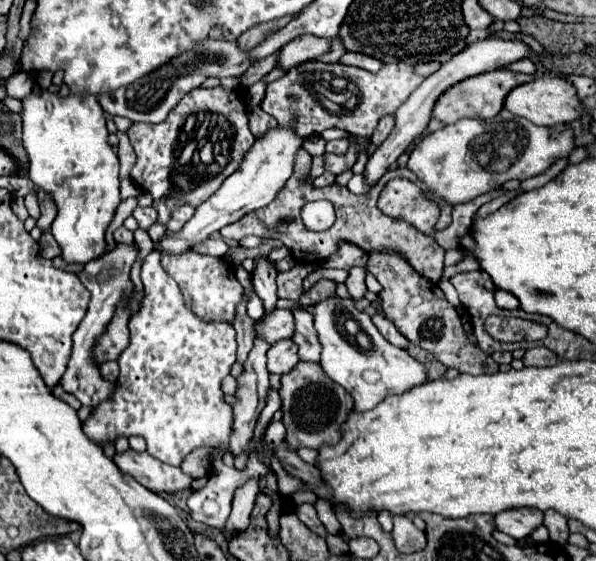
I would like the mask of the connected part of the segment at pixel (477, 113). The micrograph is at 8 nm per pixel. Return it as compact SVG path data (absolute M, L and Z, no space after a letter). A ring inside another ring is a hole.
M496 69L496 71L488 71L488 73L480 73L474 77L468 77L456 85L452 85L450 89L446 89L440 99L436 101L434 109L432 109L432 119L438 119L444 125L452 125L460 119L490 119L494 115L500 113L504 97L508 95L510 89L514 89L516 85L522 85L526 81L532 81L532 75L524 75L524 73L512 73L506 69Z

